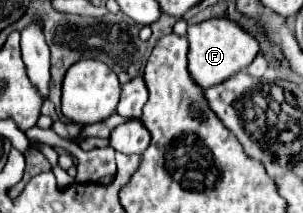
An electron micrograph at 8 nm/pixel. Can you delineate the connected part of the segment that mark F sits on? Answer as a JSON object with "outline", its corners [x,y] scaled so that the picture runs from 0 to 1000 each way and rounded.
{"outline":[[[690,89],[670,108],[630,117],[617,146],[617,183],[624,183],[624,258],[617,258],[624,343],[630,343],[630,371],[663,418],[683,418],[696,399],[736,390],[743,371],[769,362],[782,333],[809,324],[855,239],[848,192],[756,89]]]}

